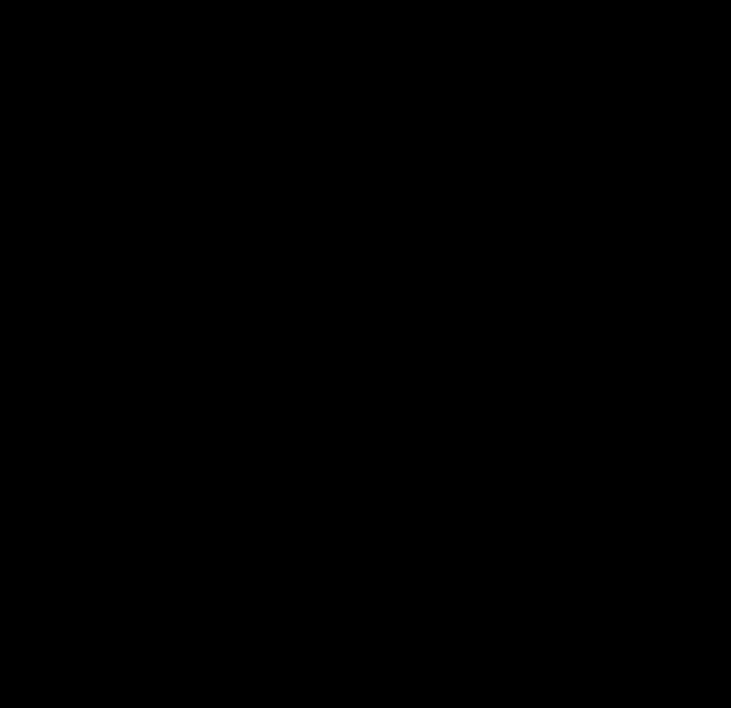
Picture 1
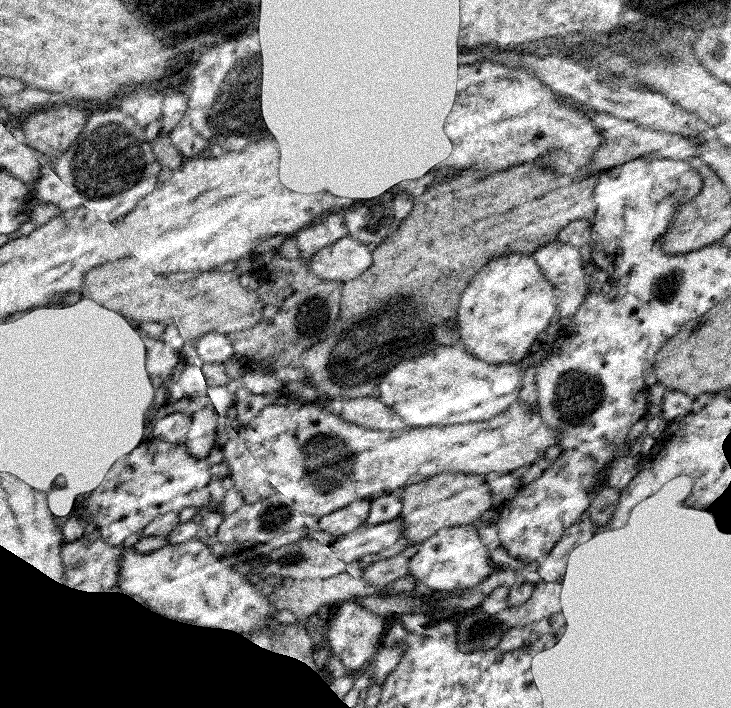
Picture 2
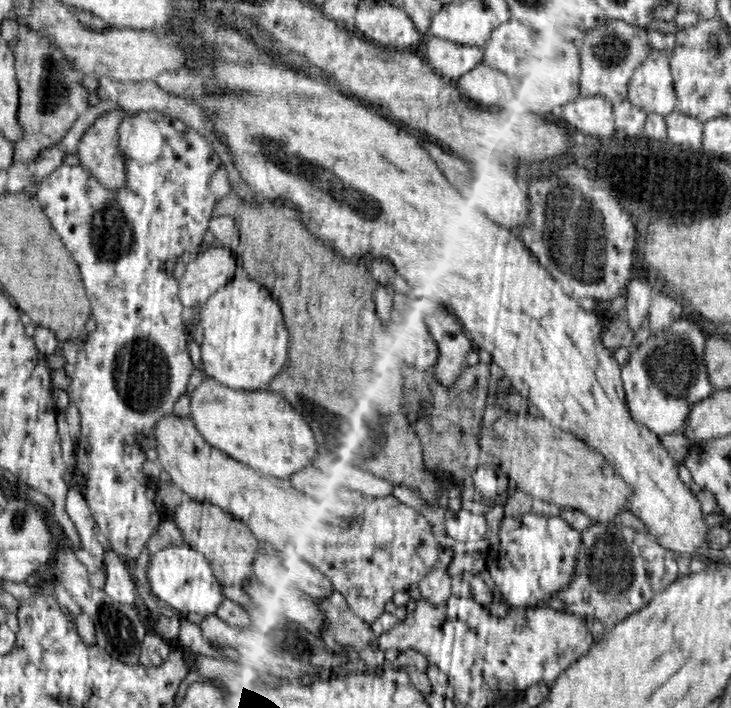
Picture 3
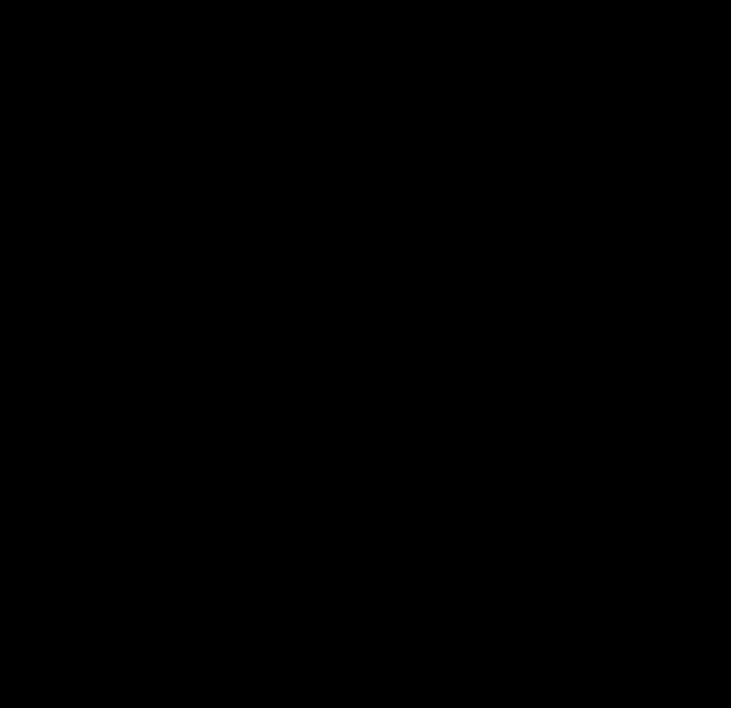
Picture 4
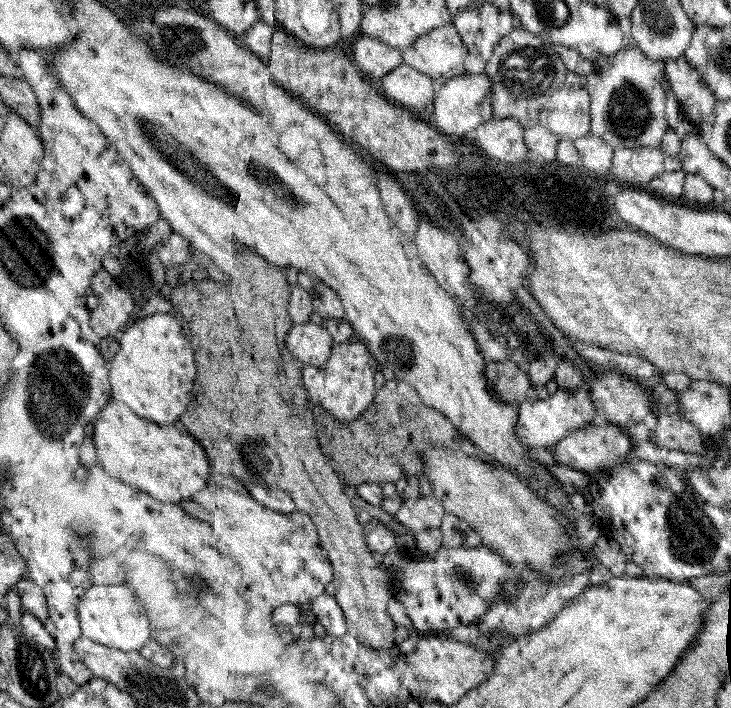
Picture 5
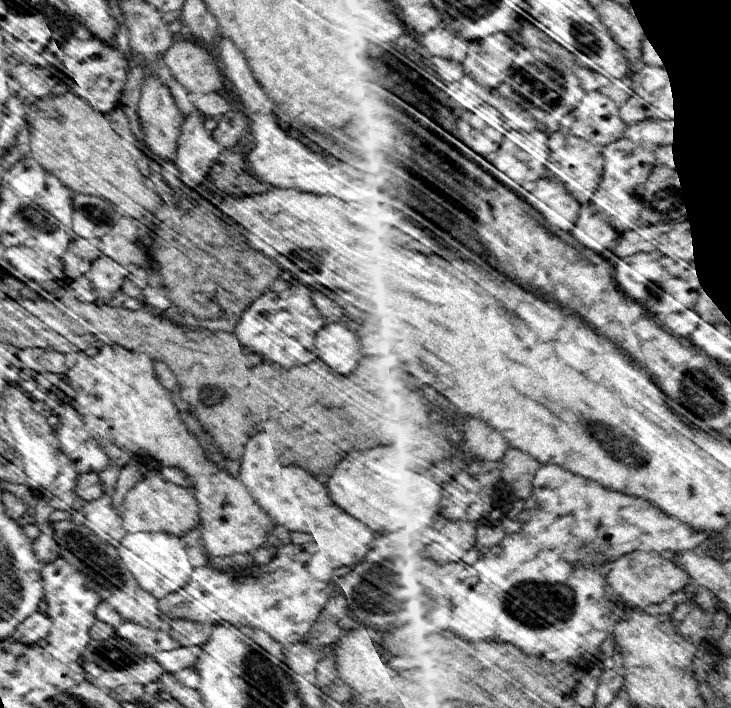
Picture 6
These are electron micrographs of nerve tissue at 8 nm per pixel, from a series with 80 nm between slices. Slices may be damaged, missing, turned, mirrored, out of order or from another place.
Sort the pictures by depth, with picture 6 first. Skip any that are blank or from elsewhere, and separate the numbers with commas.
6, 5, 3, 2

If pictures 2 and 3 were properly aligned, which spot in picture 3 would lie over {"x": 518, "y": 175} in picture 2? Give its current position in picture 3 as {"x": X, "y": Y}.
{"x": 294, "y": 206}

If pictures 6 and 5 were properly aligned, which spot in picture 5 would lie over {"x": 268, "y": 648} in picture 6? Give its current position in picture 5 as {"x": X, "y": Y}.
{"x": 3, "y": 535}

